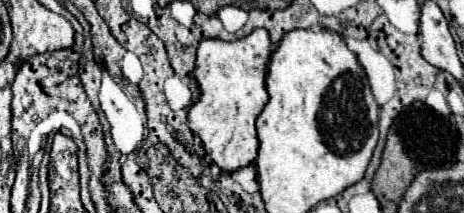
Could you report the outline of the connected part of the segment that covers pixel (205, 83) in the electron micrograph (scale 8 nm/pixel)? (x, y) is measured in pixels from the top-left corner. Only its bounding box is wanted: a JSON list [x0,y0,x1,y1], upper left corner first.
[187,29,271,173]

